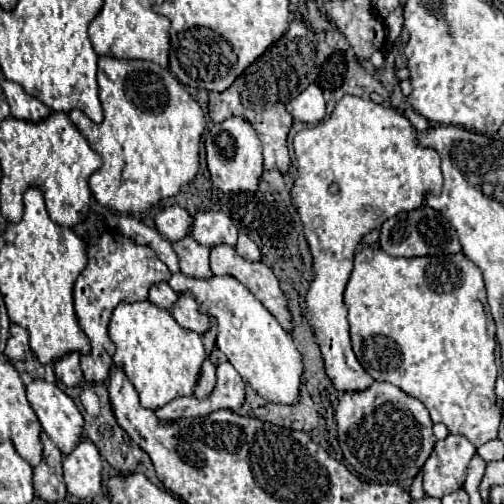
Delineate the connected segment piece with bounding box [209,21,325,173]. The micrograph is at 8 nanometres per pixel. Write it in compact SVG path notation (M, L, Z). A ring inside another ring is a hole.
M291 21L287 33L275 41L255 63L251 63L227 91L209 93L209 115L215 123L231 115L239 115L249 121L263 143L265 169L277 169L281 173L289 171L291 159L287 151L287 133L293 119L285 111L285 105L317 79L323 61L325 57L317 51L317 39L313 31L301 21Z

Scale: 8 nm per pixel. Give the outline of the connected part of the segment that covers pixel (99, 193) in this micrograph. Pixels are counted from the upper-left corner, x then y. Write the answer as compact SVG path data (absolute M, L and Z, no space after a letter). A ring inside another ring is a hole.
M101 55L99 57L99 99L105 111L103 123L93 123L89 117L73 109L69 113L73 125L89 139L91 147L103 157L103 165L89 177L93 197L113 211L141 213L157 205L161 199L175 197L183 185L187 185L199 171L199 143L205 131L205 115L191 93L171 75L169 69L145 61L145 59L119 59Z

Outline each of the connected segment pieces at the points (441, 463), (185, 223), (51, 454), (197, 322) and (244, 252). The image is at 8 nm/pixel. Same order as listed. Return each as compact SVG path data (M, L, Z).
M449 435L437 441L431 457L423 465L425 497L441 499L463 487L467 465L475 455L475 445L463 435Z
M171 205L171 207L163 209L161 213L155 215L153 221L155 221L155 229L161 233L161 237L165 237L171 243L185 237L191 227L189 213L185 209L181 209L179 205Z
M41 433L41 443L43 443L43 459L33 469L33 487L41 499L45 499L47 503L57 503L67 495L61 471L63 453L45 433Z
M179 295L177 303L171 309L171 315L181 327L195 331L199 335L203 335L209 329L209 317L199 313L199 305L191 295Z
M239 233L239 239L237 239L237 245L235 245L237 253L241 257L245 257L247 261L259 261L261 259L261 253L259 253L259 247L243 233Z

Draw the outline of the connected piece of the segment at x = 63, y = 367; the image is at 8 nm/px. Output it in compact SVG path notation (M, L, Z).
M77 351L63 355L61 359L57 359L53 363L53 367L55 367L57 381L61 381L67 387L75 387L83 379L83 371L79 367L79 353Z

